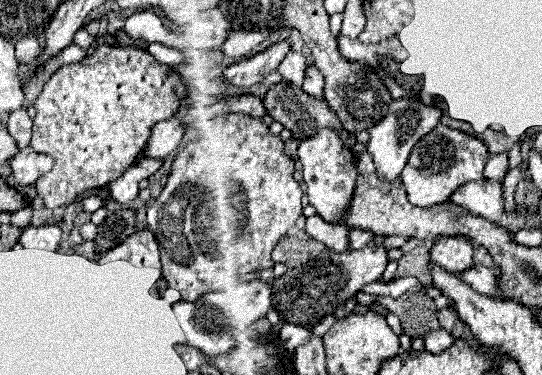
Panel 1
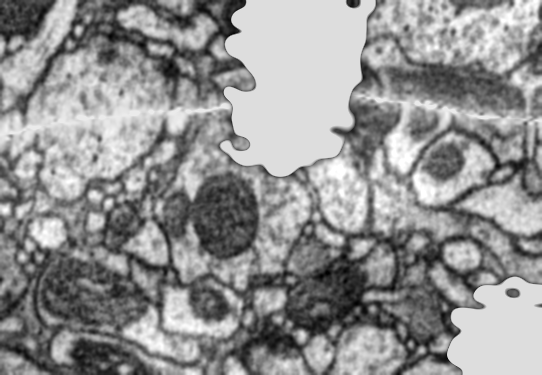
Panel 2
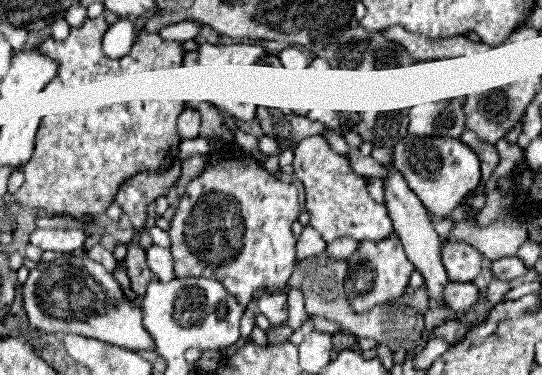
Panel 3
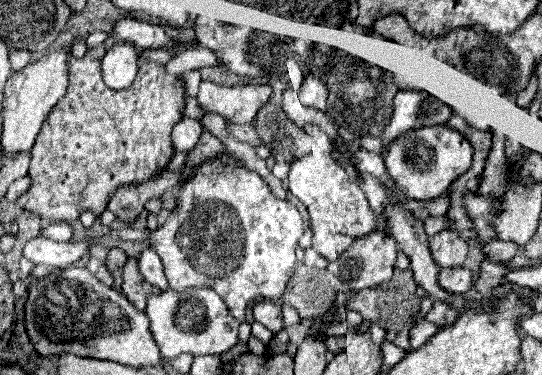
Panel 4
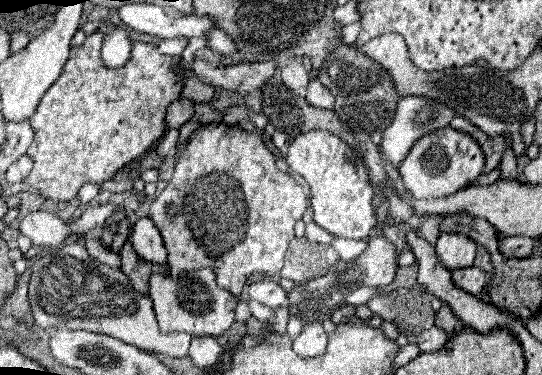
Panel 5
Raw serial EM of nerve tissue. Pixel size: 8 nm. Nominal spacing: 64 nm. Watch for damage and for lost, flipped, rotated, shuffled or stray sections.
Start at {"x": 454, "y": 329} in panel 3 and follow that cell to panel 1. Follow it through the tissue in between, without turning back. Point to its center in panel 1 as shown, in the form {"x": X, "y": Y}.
{"x": 447, "y": 317}

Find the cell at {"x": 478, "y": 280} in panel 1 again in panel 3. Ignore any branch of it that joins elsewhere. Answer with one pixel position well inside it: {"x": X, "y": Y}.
{"x": 461, "y": 297}

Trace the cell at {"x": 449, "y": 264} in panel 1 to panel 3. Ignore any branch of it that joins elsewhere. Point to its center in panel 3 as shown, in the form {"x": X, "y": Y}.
{"x": 462, "y": 262}

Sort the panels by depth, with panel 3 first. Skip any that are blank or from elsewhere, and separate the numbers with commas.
3, 4, 5, 2, 1

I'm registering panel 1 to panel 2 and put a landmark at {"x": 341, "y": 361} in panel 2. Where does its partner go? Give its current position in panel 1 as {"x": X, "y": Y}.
{"x": 332, "y": 353}

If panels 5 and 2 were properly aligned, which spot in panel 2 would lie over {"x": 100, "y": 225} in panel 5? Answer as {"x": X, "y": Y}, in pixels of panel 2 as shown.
{"x": 107, "y": 225}

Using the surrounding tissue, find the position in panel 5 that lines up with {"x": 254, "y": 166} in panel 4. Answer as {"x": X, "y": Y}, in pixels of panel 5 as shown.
{"x": 255, "y": 135}

